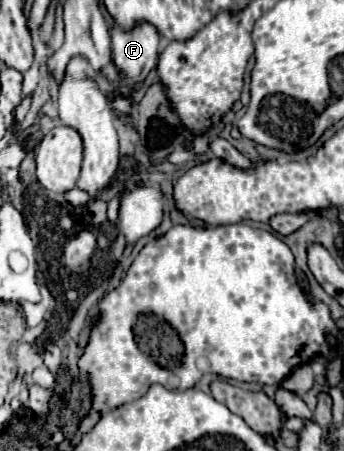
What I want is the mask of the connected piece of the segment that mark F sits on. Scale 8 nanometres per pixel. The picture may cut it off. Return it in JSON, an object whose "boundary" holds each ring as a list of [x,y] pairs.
{"boundary":[[[139,22],[131,30],[111,30],[113,62],[121,68],[123,80],[129,80],[137,88],[141,86],[145,76],[157,66],[159,38],[157,28],[149,22]]]}

